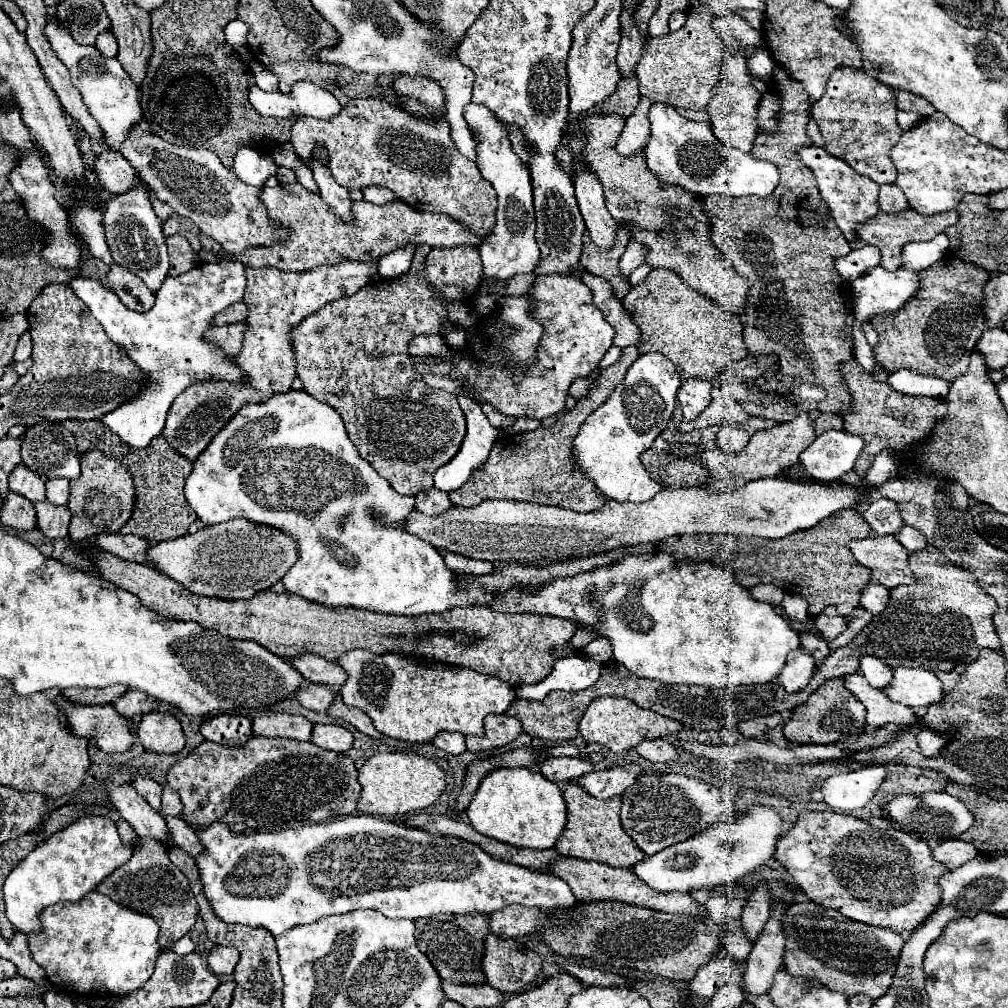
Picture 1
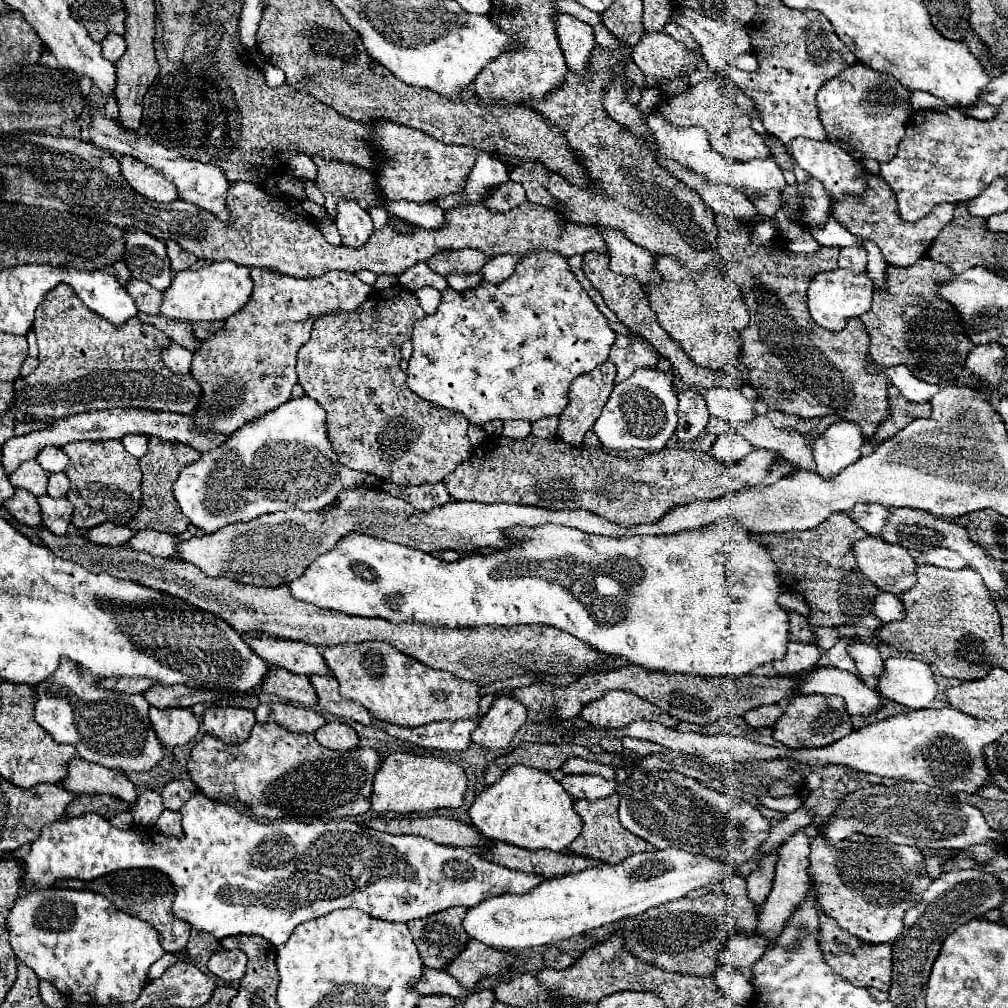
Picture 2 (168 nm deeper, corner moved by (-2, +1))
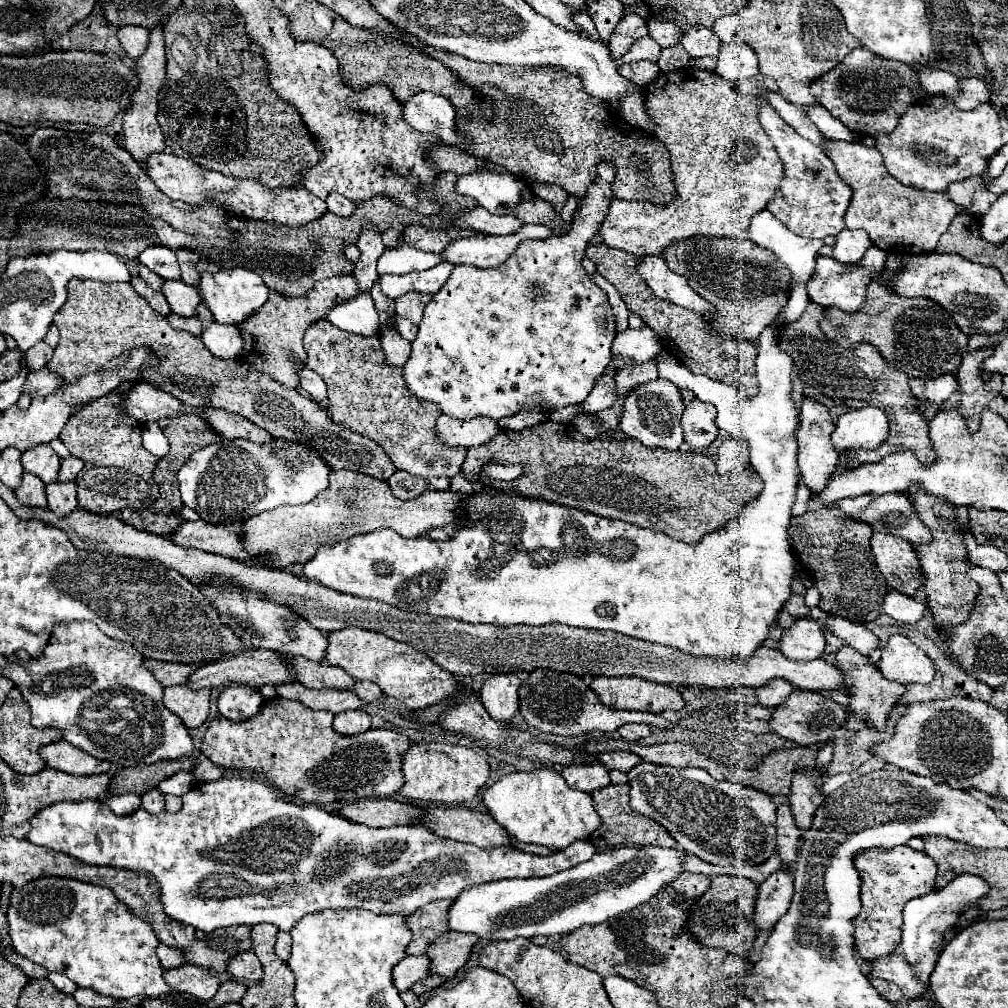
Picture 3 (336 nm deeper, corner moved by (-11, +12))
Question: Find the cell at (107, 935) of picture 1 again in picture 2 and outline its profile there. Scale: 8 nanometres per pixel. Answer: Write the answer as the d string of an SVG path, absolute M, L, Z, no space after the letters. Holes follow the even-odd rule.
M50 887L40 893L22 893L10 909L6 929L18 961L78 1003L136 1001L150 965L166 953L158 943L158 933L148 923L118 911L94 891Z

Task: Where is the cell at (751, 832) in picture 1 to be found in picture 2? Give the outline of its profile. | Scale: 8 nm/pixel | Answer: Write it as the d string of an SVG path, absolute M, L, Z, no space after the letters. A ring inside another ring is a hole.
M672 847L654 853L638 853L616 865L600 863L598 867L580 873L542 881L530 893L488 897L468 909L462 927L470 939L486 943L488 947L518 951L524 947L564 941L614 921L642 915L650 907L686 897L692 889L706 887L710 881L724 881L726 877L726 867L704 855L692 855Z

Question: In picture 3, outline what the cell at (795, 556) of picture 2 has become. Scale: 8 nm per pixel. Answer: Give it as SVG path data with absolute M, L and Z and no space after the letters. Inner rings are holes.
M837 506L793 516L789 526L789 544L795 560L821 592L823 598L818 607L823 612L843 616L851 622L869 622L883 612L883 598L889 588L875 564L869 546L871 534L873 528L869 524L849 518Z

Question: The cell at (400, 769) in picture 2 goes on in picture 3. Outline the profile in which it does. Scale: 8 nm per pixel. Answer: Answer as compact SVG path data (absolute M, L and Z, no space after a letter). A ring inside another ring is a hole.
M415 744L403 754L401 770L405 776L405 784L399 794L413 800L423 802L445 802L445 804L463 804L475 798L481 786L485 786L489 778L489 764L477 752L451 746L451 744Z

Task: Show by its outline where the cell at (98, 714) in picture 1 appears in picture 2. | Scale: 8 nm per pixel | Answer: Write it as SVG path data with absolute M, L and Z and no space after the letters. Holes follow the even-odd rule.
M62 657L56 673L38 685L32 685L36 699L34 721L50 733L54 741L74 745L84 761L98 763L106 769L118 769L122 773L150 771L164 757L164 745L158 741L150 725L150 705L142 695L102 689L98 681L100 677L86 673L78 663Z

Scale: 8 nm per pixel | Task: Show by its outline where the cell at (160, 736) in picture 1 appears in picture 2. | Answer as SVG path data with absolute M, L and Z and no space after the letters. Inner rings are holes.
M150 707L150 721L154 725L154 731L156 731L158 739L168 749L188 743L198 733L198 721L196 721L192 709Z

